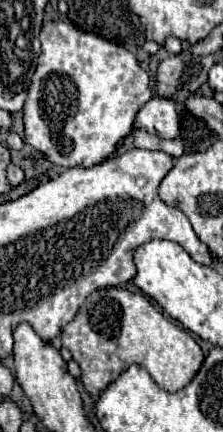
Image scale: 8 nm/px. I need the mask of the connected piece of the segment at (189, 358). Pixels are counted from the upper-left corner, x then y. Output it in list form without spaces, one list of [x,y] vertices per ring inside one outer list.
[[[104,288],[88,294],[84,304],[78,308],[74,320],[62,328],[62,346],[66,346],[72,358],[82,368],[82,384],[90,396],[98,396],[116,376],[130,364],[138,364],[148,370],[150,378],[166,392],[176,392],[184,388],[200,370],[204,354],[196,340],[178,324],[168,320],[144,294],[130,292],[126,288]]]

